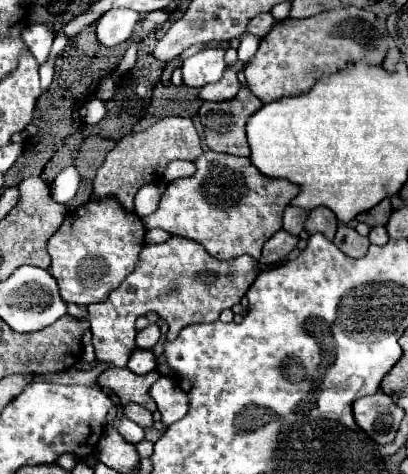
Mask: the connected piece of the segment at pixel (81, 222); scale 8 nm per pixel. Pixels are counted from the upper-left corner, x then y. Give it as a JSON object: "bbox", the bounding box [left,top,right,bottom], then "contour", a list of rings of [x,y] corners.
{"bbox":[48,197,146,305],"contour":[[[90,197],[88,203],[64,217],[60,229],[48,239],[52,257],[50,273],[58,281],[66,303],[90,305],[104,301],[136,267],[138,253],[144,247],[146,227],[136,213],[124,211],[114,197]]]}

